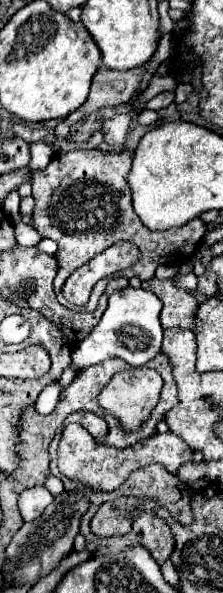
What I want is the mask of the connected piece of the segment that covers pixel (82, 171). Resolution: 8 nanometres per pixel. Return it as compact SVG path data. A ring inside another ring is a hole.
M123 148L119 152L111 152L111 150L69 150L65 154L55 154L45 170L33 172L33 178L31 178L31 182L33 182L33 198L35 198L33 226L35 226L35 230L43 238L51 238L51 240L55 240L59 244L59 250L55 254L55 258L59 262L59 274L55 278L55 294L57 294L59 304L67 306L69 310L93 312L97 308L99 296L105 292L105 284L111 278L115 278L115 276L137 276L139 280L149 280L149 278L153 278L155 268L161 266L161 264L181 266L181 264L189 262L189 258L195 254L195 250L199 248L199 244L201 244L201 240L203 240L203 236L207 232L207 226L199 218L189 220L187 224L183 224L179 228L169 228L169 230L163 230L163 232L145 228L145 224L141 224L139 216L131 208L129 186L125 184L125 176L127 176L127 172L131 168L131 158L133 158L133 150L131 148ZM119 240L133 242L139 248L141 258L133 266L129 266L127 270L121 270L121 272L117 272L113 276L105 276L103 282L97 282L93 292L91 292L91 300L87 302L87 306L73 306L73 304L69 304L63 298L63 294L61 294L61 288L63 288L67 276L71 276L73 270L77 270L79 266L87 264L93 256L101 254L103 250L107 250L111 244L115 244Z

